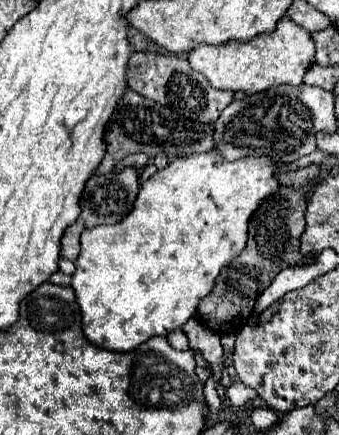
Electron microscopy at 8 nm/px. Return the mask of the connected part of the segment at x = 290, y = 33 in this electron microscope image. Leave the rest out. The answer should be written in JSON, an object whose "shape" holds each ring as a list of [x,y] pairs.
{"shape":[[[283,16],[273,32],[259,34],[247,42],[233,40],[219,46],[197,46],[189,54],[189,64],[193,66],[193,70],[205,74],[211,86],[217,90],[243,90],[247,94],[255,94],[281,84],[299,86],[303,82],[307,68],[315,62],[313,54],[315,46],[311,34],[307,30],[301,30],[301,26],[297,26],[291,18]]]}

